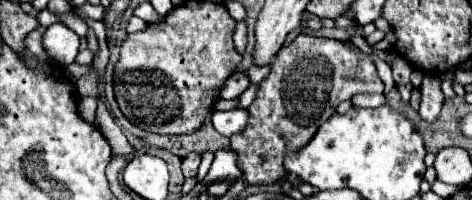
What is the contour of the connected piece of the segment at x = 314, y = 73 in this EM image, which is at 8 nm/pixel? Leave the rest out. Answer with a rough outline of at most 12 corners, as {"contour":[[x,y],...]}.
{"contour":[[297,34],[229,138],[245,182],[289,178],[337,104],[383,92],[369,56]]}

